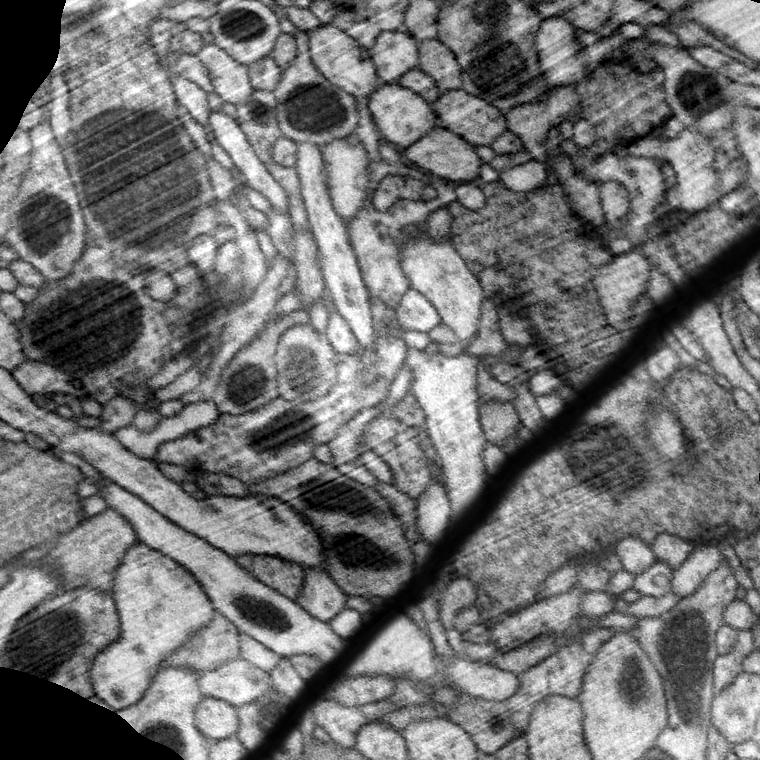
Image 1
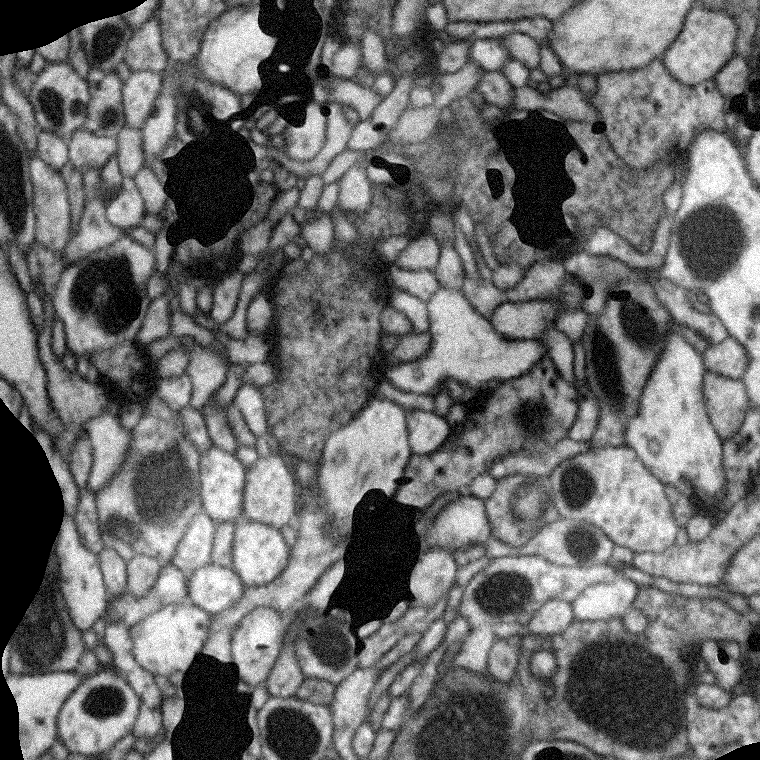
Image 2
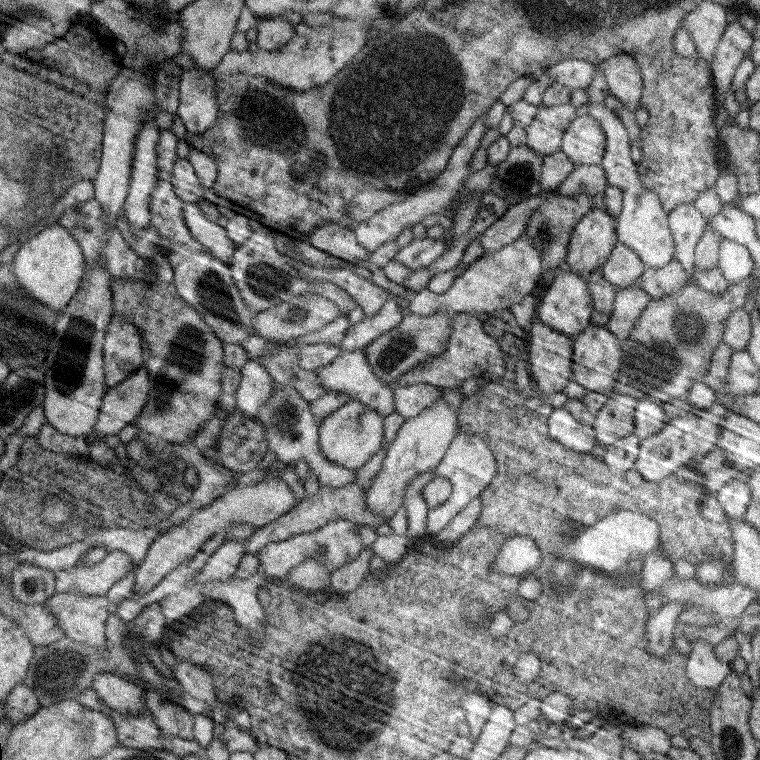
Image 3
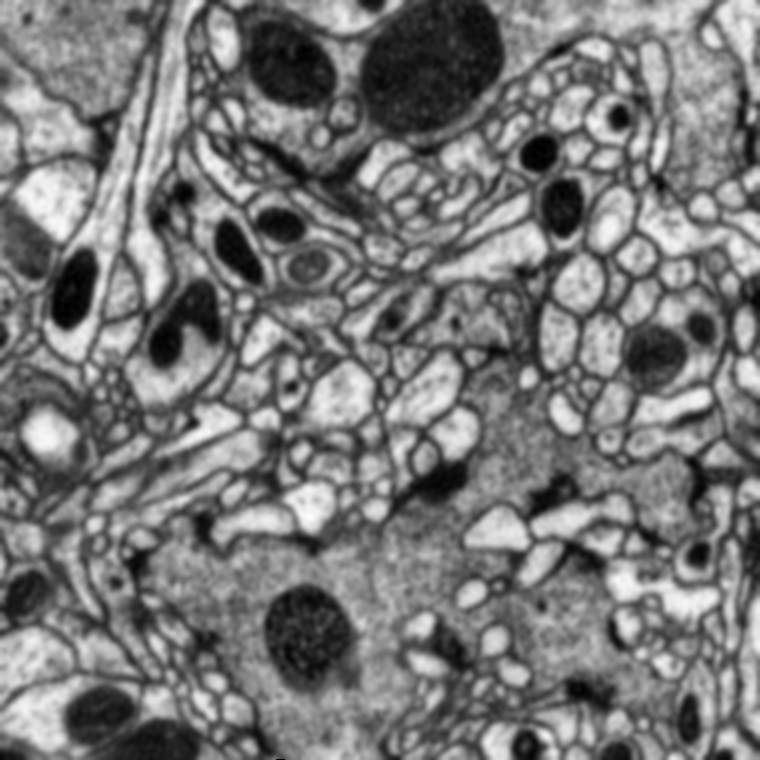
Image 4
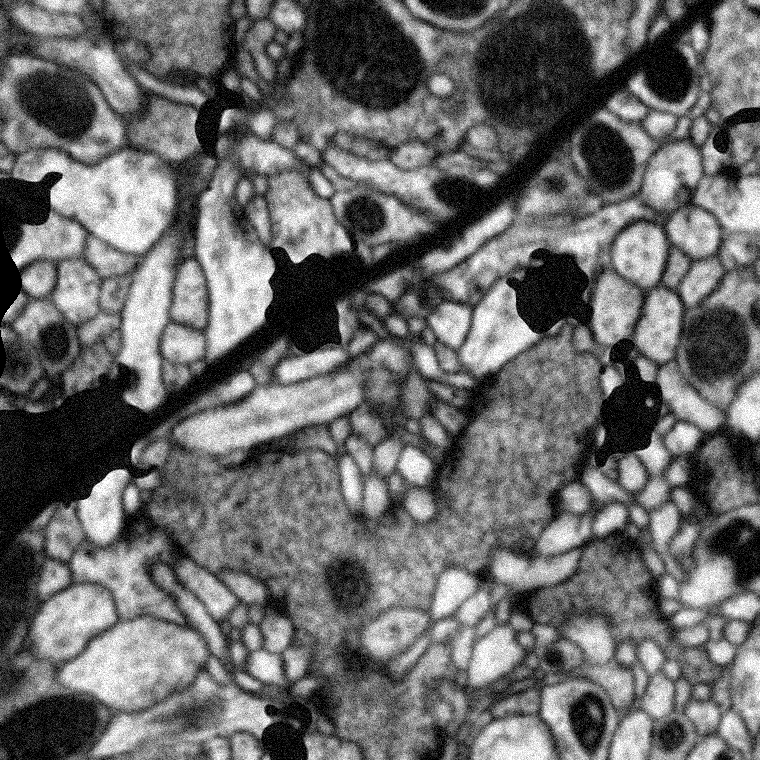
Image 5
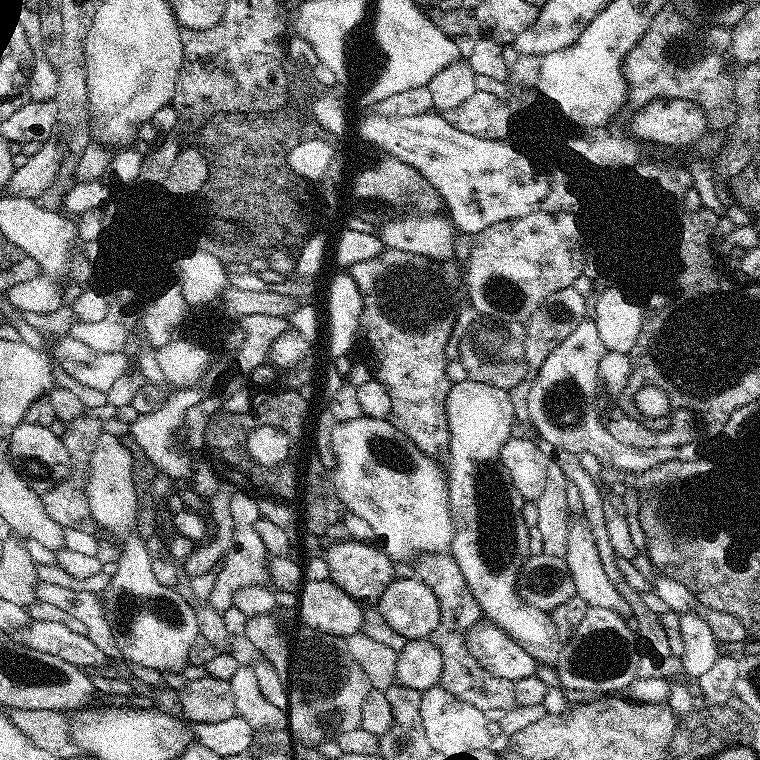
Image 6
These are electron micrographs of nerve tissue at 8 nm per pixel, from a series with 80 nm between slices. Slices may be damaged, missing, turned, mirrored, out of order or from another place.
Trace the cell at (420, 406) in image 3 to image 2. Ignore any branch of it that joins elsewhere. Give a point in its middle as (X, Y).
(426, 431)

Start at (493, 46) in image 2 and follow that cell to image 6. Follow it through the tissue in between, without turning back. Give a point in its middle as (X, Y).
(93, 195)

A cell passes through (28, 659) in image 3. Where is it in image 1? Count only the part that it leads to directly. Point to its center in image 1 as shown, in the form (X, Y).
(443, 756)

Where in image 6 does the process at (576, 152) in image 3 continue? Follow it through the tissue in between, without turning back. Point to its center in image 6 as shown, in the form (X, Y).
(603, 648)

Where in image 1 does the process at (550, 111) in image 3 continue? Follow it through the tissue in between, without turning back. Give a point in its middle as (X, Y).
(229, 75)

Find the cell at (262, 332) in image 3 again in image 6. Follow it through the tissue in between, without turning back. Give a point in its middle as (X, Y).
(491, 352)

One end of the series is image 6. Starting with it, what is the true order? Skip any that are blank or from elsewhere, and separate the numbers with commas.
6, 2, 5, 1, 4, 3

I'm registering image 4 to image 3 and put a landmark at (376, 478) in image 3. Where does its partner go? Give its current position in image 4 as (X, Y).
(368, 437)

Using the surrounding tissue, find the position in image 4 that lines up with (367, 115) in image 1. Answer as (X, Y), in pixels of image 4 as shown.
(571, 253)

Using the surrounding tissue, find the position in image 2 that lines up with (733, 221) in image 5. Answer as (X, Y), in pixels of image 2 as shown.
(186, 612)

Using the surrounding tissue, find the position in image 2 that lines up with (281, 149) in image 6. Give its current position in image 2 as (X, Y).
(590, 195)

